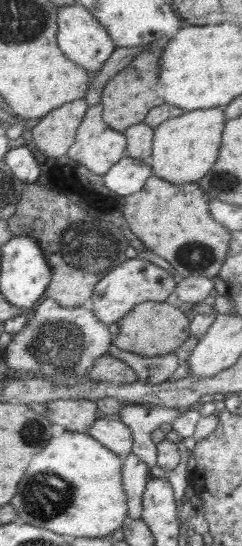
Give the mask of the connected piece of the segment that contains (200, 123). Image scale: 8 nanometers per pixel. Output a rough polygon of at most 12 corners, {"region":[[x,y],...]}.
{"region":[[224,108],[154,129],[153,175],[199,182],[218,160]]}

